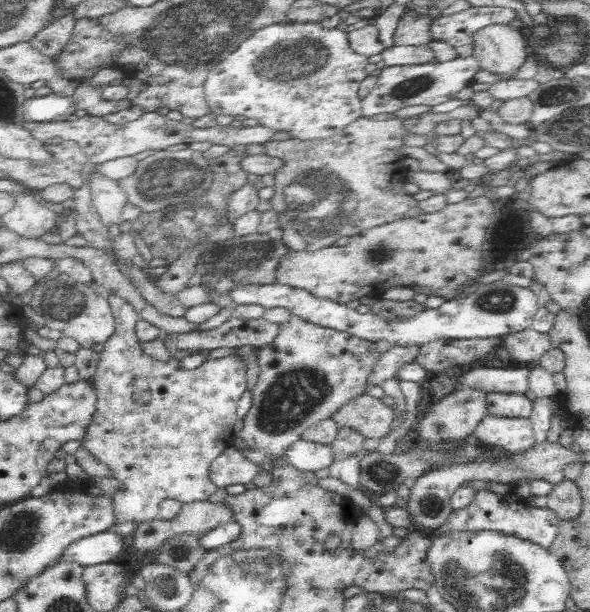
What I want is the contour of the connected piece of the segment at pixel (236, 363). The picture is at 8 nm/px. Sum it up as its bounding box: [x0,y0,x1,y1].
[80,293,247,525]

